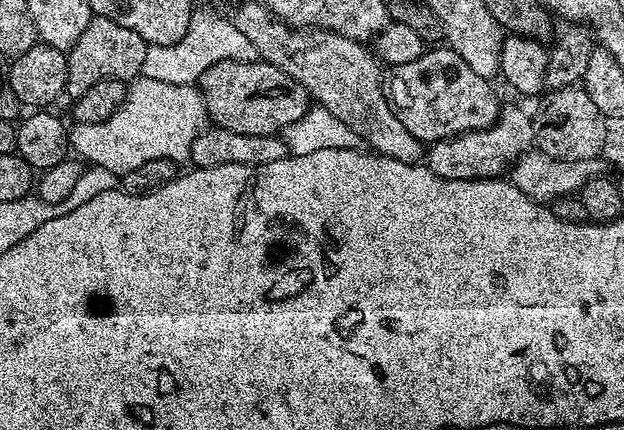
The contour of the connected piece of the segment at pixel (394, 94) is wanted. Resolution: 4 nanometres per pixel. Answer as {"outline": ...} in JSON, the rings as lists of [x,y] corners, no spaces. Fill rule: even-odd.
{"outline":[[[431,47],[413,63],[401,63],[390,70],[385,81],[385,92],[391,109],[401,119],[401,127],[409,131],[418,141],[434,143],[456,137],[462,133],[472,133],[487,129],[501,112],[499,97],[490,80],[482,78],[468,66],[461,55],[457,55],[448,47]]]}

